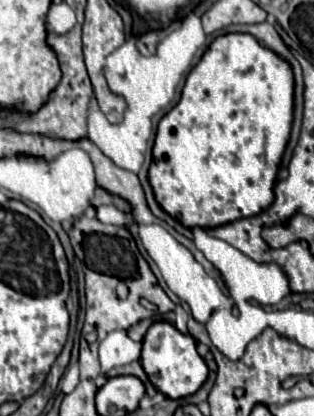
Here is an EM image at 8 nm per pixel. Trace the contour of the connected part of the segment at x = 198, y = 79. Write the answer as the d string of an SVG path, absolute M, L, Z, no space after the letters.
M247 33L219 35L207 47L201 61L187 75L187 81L185 81L185 87L181 93L181 101L157 125L157 137L155 137L155 145L153 145L153 163L149 167L149 181L151 181L155 199L159 201L159 205L171 217L179 219L189 229L191 227L203 227L203 229L219 227L219 225L225 225L225 223L231 223L231 221L237 221L243 217L253 217L253 215L261 213L263 209L267 209L273 203L273 185L275 185L279 163L281 163L285 145L289 141L291 125L293 125L293 91L295 91L293 69L287 61L281 61L281 57L277 57L277 53L273 53L271 49L265 49L265 45L261 45L255 37L249 37Z

